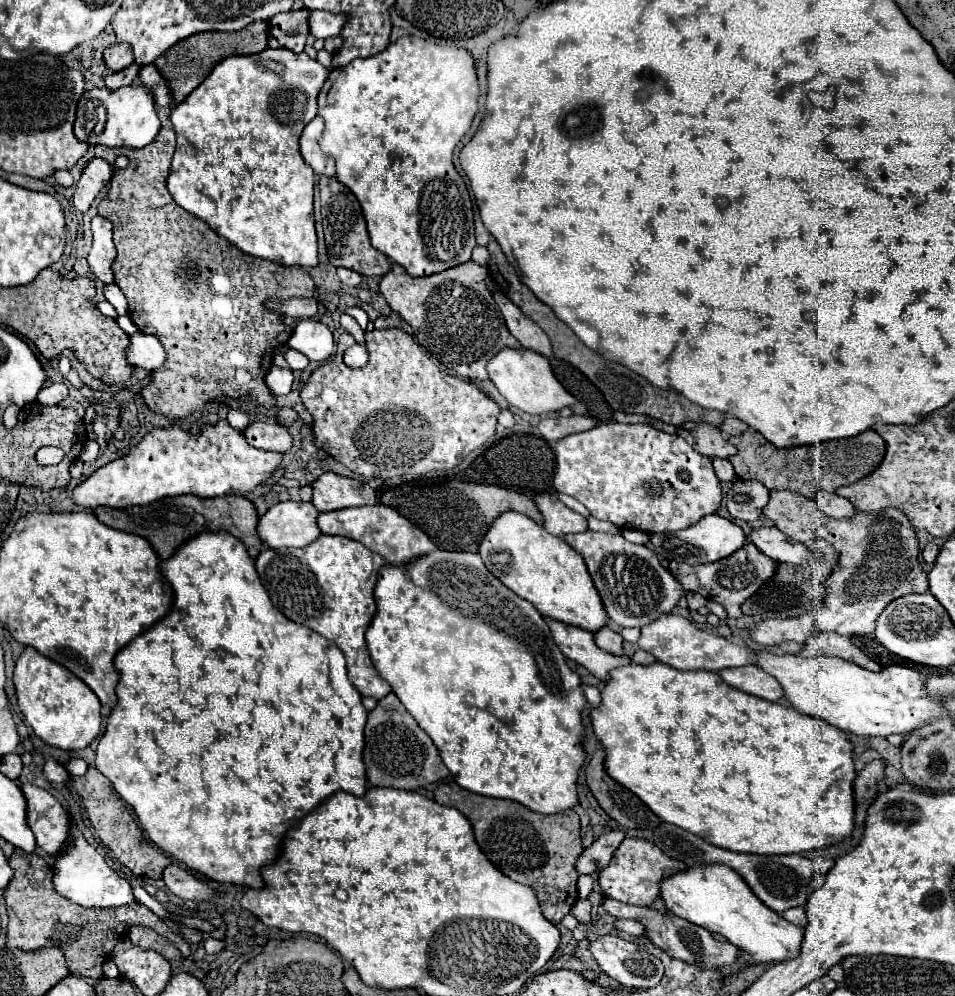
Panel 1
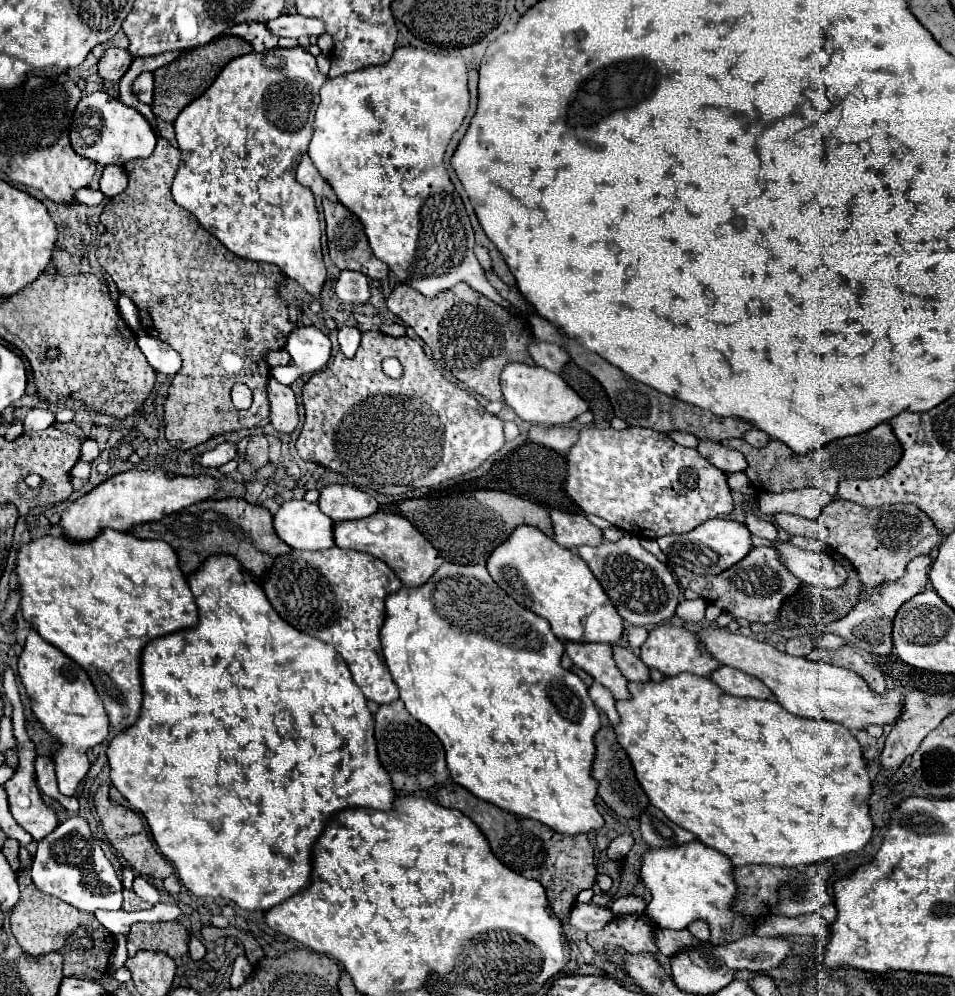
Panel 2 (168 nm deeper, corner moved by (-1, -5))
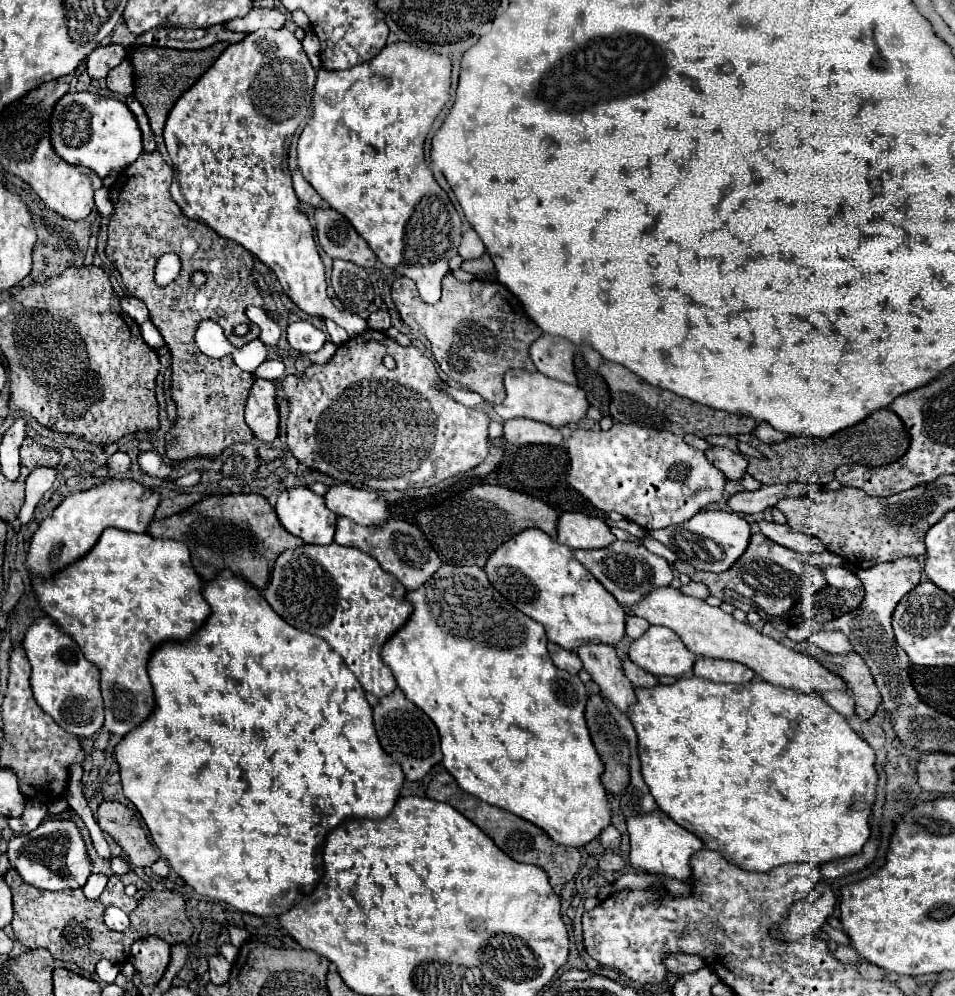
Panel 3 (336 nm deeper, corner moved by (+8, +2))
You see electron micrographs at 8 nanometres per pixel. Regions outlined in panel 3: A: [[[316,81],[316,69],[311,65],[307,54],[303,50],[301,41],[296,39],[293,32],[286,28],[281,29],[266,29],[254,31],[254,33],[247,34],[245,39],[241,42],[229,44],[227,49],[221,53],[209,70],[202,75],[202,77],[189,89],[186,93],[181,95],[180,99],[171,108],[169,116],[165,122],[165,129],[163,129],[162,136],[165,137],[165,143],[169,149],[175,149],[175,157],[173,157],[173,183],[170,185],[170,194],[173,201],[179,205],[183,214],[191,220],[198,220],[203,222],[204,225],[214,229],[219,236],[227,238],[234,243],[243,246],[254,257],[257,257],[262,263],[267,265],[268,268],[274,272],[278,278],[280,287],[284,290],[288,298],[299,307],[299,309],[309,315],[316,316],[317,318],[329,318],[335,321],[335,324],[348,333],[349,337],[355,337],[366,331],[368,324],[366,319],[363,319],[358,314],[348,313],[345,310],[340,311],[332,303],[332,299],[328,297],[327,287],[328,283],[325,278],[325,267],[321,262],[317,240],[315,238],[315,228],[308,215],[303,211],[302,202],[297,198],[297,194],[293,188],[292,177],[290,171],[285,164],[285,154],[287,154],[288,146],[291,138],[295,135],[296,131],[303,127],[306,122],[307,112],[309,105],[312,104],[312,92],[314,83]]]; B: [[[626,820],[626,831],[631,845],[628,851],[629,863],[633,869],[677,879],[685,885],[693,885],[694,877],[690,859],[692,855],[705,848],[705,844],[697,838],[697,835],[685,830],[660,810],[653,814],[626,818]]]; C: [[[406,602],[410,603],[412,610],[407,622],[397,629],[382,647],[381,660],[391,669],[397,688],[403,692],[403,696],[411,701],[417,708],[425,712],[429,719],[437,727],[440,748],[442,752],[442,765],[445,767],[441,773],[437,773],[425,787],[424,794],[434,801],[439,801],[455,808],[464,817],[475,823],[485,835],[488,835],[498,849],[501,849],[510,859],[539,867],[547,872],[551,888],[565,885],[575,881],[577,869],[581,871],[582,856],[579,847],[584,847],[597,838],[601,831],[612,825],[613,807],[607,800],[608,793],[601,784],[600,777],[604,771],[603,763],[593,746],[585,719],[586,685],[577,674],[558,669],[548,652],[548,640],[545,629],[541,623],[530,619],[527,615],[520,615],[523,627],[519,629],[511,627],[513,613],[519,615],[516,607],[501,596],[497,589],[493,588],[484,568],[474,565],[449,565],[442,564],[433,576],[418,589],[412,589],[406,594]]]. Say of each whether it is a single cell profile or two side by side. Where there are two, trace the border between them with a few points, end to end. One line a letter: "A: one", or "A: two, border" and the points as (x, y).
A: one
B: one
C: two, border (445, 770), (466, 792), (486, 802), (509, 810), (536, 824), (555, 842), (578, 848)

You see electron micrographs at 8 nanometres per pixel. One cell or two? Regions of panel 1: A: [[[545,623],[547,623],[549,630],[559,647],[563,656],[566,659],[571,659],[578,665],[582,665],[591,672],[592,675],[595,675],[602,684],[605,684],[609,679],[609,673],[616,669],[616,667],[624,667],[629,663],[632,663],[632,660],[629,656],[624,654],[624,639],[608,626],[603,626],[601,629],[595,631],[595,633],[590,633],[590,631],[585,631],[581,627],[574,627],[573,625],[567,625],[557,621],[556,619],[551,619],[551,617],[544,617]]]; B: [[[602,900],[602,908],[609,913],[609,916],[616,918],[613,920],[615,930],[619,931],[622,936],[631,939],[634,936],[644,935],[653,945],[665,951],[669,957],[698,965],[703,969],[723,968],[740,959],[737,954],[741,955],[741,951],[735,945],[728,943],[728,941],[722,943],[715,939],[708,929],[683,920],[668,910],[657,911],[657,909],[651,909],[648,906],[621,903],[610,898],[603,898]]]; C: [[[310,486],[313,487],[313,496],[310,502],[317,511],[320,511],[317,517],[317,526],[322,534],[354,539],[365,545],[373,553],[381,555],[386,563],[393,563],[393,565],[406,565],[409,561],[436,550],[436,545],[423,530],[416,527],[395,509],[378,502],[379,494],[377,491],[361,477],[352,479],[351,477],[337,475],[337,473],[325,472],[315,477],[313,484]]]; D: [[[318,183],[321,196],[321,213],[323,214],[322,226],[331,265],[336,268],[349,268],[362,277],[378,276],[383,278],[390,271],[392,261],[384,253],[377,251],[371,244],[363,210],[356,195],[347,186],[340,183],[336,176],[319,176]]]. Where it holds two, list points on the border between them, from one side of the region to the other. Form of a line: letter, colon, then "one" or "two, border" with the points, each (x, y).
A: two, border (592, 634), (593, 642), (602, 650), (612, 654), (624, 654)
B: two, border (616, 919), (632, 918), (636, 920), (642, 926), (644, 935)
C: two, border (378, 502), (349, 506), (320, 512)
D: one

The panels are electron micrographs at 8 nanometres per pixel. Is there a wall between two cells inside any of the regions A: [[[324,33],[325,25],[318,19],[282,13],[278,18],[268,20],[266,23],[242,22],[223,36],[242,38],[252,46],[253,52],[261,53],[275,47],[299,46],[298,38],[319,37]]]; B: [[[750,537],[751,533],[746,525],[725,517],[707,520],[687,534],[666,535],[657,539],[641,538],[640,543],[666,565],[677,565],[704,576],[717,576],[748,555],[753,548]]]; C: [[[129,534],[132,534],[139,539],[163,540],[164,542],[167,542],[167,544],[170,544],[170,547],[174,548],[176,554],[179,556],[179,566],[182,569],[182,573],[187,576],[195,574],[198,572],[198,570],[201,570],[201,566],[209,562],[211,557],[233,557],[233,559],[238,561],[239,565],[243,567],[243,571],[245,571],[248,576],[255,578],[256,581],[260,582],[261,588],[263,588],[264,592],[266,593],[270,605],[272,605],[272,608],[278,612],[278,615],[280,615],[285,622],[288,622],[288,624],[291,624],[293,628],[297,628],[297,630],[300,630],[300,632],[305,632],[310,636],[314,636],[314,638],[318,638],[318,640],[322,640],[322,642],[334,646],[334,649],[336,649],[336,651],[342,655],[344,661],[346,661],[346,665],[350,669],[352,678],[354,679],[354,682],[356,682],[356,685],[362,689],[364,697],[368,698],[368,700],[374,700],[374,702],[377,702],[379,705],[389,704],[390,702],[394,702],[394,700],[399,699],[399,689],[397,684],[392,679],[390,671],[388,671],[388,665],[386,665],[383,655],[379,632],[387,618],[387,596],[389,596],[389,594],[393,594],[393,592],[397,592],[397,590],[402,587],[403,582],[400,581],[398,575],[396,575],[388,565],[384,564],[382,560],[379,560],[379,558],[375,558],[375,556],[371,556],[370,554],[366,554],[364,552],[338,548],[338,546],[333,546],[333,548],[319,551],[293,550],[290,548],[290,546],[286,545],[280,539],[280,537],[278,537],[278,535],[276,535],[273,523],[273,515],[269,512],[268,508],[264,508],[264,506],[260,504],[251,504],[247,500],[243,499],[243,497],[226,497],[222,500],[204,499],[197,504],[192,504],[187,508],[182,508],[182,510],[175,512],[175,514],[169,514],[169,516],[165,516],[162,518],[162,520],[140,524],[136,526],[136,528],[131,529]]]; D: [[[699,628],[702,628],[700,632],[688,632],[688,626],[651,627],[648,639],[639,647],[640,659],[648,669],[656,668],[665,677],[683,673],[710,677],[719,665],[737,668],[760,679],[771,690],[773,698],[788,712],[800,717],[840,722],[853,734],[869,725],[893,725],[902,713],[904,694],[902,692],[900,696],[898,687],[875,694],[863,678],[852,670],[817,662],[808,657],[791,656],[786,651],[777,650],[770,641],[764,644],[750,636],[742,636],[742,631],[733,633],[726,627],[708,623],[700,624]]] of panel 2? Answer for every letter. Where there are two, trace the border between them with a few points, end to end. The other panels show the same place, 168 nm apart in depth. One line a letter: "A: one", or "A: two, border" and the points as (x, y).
A: two, border (265, 23), (265, 26), (276, 35), (296, 39)
B: two, border (657, 539), (657, 544), (670, 564)
C: two, border (291, 550), (281, 553), (273, 561), (261, 582)
D: two, border (696, 632), (698, 640), (719, 664)

